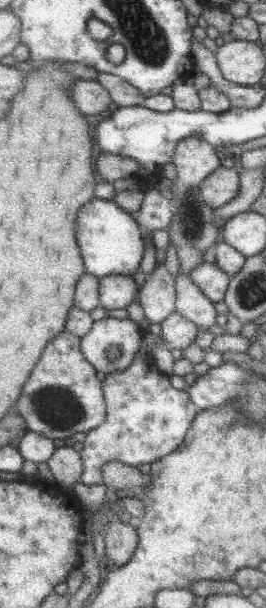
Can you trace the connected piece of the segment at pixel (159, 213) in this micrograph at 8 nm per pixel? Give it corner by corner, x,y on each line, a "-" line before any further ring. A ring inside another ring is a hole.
156,187
144,195
141,208
133,216
142,229
148,229
151,233
158,229
166,230
173,216
171,201
162,196

